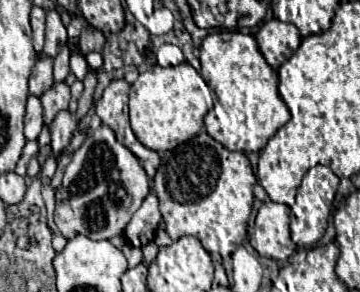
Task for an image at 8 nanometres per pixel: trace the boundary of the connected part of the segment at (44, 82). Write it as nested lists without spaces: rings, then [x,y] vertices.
[[[40,54],[38,62],[36,62],[34,70],[32,70],[32,76],[30,76],[30,94],[42,96],[44,90],[48,90],[52,84],[54,84],[52,58],[46,56],[46,54]]]

